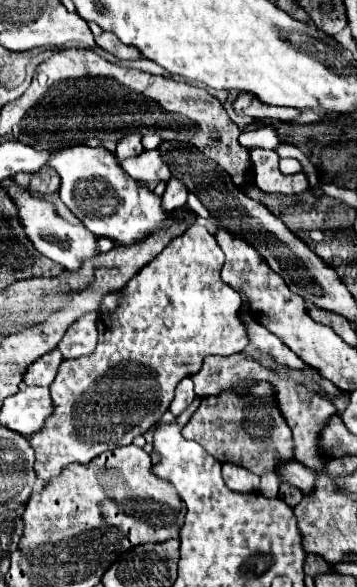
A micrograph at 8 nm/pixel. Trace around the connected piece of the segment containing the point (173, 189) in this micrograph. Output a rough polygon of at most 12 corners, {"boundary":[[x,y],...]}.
{"boundary":[[179,179],[167,181],[163,205],[167,209],[187,203],[189,189]]}

